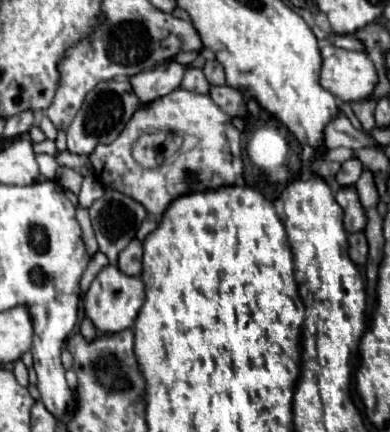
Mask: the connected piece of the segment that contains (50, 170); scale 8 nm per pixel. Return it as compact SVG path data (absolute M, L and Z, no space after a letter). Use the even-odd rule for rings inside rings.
M40 154L36 156L36 161L42 176L44 176L47 180L55 178L58 164L53 156Z

